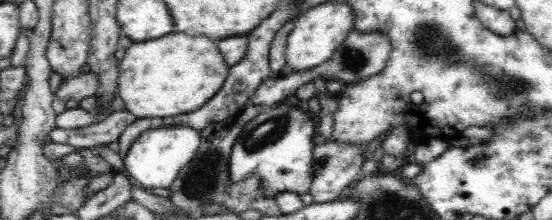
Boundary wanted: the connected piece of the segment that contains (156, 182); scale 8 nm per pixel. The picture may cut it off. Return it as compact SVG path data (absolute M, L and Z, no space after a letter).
M158 127L140 133L124 157L124 166L133 180L146 189L167 189L179 170L191 161L200 144L200 132L191 127Z

